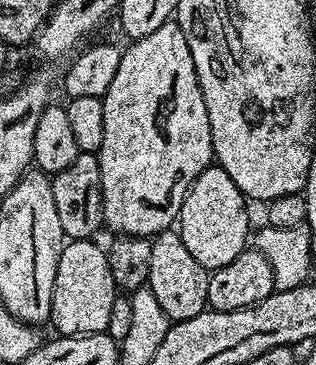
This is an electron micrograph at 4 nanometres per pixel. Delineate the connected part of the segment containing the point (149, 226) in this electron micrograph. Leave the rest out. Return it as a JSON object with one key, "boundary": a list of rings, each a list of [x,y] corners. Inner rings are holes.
{"boundary":[[[168,22],[157,26],[157,30],[153,30],[153,34],[145,34],[145,38],[128,43],[123,48],[123,57],[121,58],[121,66],[117,66],[117,74],[113,78],[113,82],[109,86],[109,90],[101,97],[103,101],[103,109],[105,110],[105,138],[103,139],[103,145],[99,147],[97,153],[99,158],[99,169],[101,170],[101,202],[103,203],[103,223],[109,229],[112,228],[112,233],[120,236],[146,236],[148,238],[154,238],[159,235],[160,232],[166,232],[178,221],[179,211],[181,206],[185,202],[185,194],[189,194],[189,190],[193,186],[193,182],[206,168],[212,167],[213,157],[215,151],[213,150],[213,134],[209,130],[209,110],[205,110],[205,98],[201,94],[201,86],[199,85],[199,79],[197,78],[197,70],[193,66],[193,54],[189,54],[189,42],[185,42],[185,34],[181,30],[181,26],[178,22]]]}

